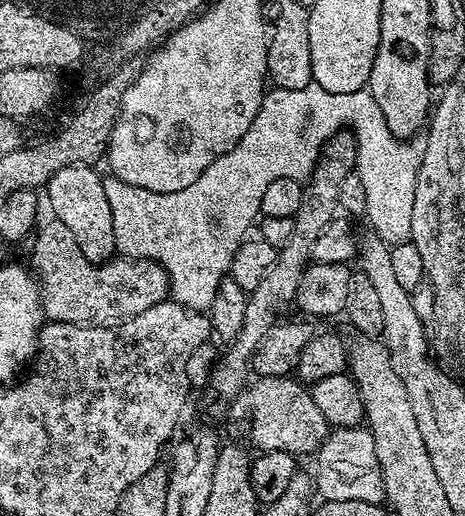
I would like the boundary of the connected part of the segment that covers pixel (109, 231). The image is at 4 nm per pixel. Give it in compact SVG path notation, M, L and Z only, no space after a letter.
M70 165L66 169L58 169L54 177L50 177L46 188L46 203L52 206L51 214L66 229L70 229L74 241L78 241L78 249L82 249L82 257L91 263L106 263L117 254L116 238L114 237L114 217L110 213L110 201L106 201L106 189L102 175L96 172L97 168L92 165Z

